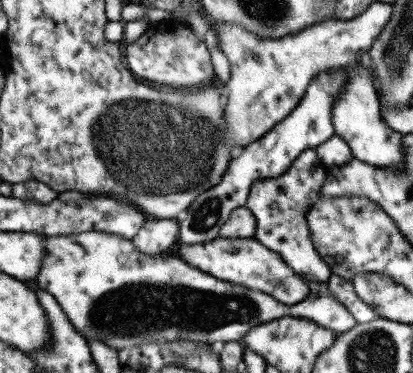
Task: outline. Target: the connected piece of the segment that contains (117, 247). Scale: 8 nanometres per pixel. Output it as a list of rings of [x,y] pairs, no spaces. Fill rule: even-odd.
[[[88,231],[80,232],[80,234],[71,234],[70,236],[51,236],[45,237],[44,240],[44,252],[40,259],[40,270],[36,273],[36,284],[38,288],[50,293],[54,300],[59,304],[64,313],[64,316],[68,319],[68,322],[72,325],[72,328],[80,333],[85,340],[99,340],[102,344],[108,345],[108,348],[114,350],[120,350],[121,348],[137,347],[140,344],[148,344],[148,342],[162,342],[164,345],[169,342],[173,342],[178,339],[190,340],[192,342],[202,342],[213,345],[219,345],[226,341],[238,341],[241,336],[244,336],[245,332],[248,332],[253,326],[258,326],[260,323],[265,323],[274,319],[282,318],[282,316],[292,316],[292,318],[306,318],[306,320],[312,321],[314,324],[320,325],[322,328],[329,328],[335,333],[343,333],[349,331],[355,324],[353,316],[348,312],[347,308],[344,308],[340,301],[336,300],[335,296],[332,296],[331,292],[328,292],[328,286],[326,282],[306,282],[308,284],[308,294],[306,298],[300,300],[296,304],[282,304],[280,301],[274,300],[274,297],[265,292],[259,290],[246,288],[239,284],[232,284],[225,282],[224,280],[218,280],[208,273],[202,272],[200,269],[194,268],[182,259],[174,258],[173,253],[160,254],[156,256],[148,256],[143,252],[138,252],[131,239],[125,239],[118,235],[108,234],[107,232],[100,231]]]

